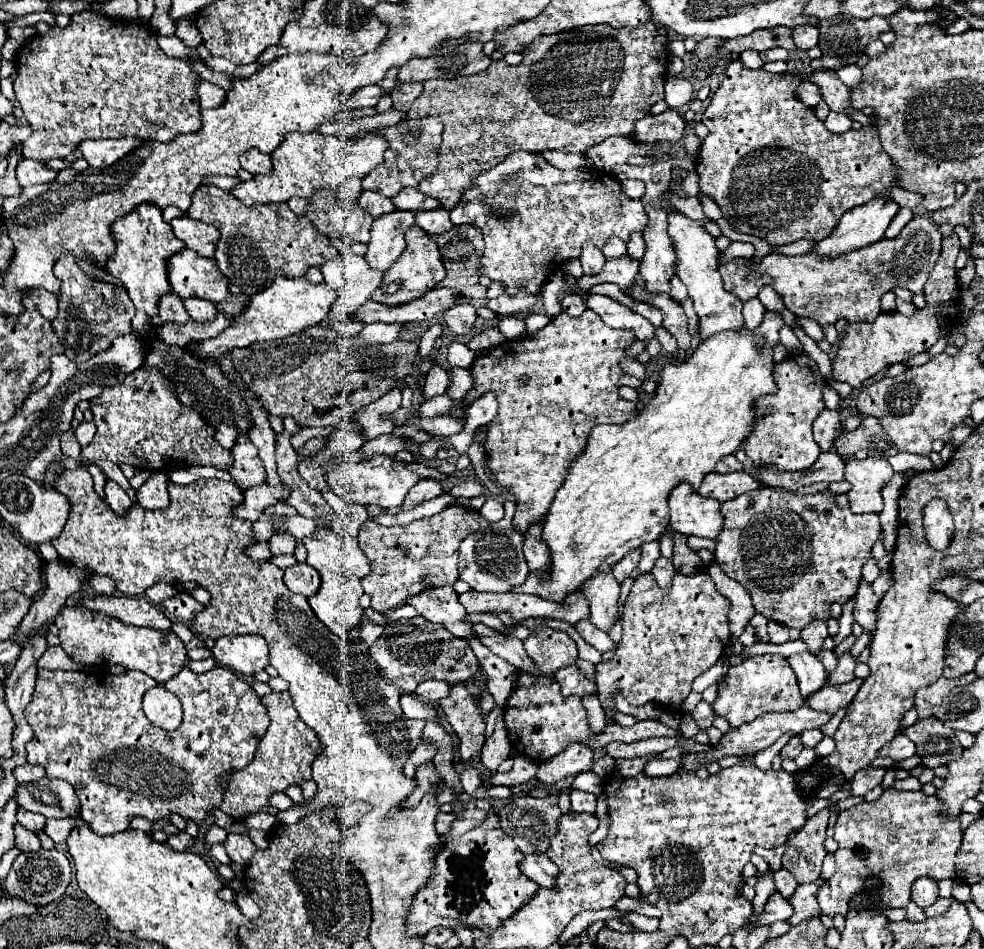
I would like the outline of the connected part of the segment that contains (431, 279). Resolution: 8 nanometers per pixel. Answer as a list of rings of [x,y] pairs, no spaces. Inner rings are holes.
[[[412,225],[410,231],[406,233],[406,249],[396,259],[396,263],[384,273],[382,285],[372,293],[372,299],[376,303],[384,303],[384,305],[402,305],[402,303],[414,301],[414,299],[422,297],[424,293],[428,293],[430,289],[434,289],[444,279],[444,275],[446,273],[444,273],[438,243],[426,231]]]

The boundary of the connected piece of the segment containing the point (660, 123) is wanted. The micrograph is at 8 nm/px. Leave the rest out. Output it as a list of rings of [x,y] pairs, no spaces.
[[[666,109],[658,115],[646,115],[640,121],[636,121],[634,139],[640,139],[644,143],[654,141],[680,141],[684,137],[684,119],[676,109]]]

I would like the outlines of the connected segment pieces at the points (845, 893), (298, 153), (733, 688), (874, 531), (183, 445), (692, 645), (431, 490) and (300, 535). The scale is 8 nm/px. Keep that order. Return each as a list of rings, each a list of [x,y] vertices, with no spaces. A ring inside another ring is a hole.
[[[894,787],[884,789],[876,801],[862,801],[842,813],[834,827],[834,839],[838,841],[836,855],[836,873],[820,887],[818,903],[824,915],[846,915],[848,899],[862,887],[866,875],[880,875],[884,879],[884,903],[888,907],[906,907],[910,901],[912,883],[926,875],[932,879],[954,879],[954,855],[962,841],[962,831],[958,819],[944,819],[940,803],[934,797],[924,795],[922,791],[898,791]]]
[[[312,131],[308,135],[288,133],[284,143],[272,153],[274,169],[266,175],[256,175],[254,179],[240,183],[232,189],[232,193],[246,205],[254,203],[280,203],[288,201],[292,195],[308,197],[316,187],[332,187],[342,199],[356,201],[362,195],[362,179],[380,163],[384,163],[384,151],[388,149],[388,141],[382,133],[366,133],[344,141],[336,135],[322,135]]]
[[[758,655],[742,665],[730,667],[726,677],[722,679],[718,687],[718,697],[712,703],[712,709],[716,715],[724,717],[730,727],[740,727],[742,723],[748,723],[762,713],[770,711],[796,711],[804,705],[804,699],[798,691],[796,675],[792,667],[788,665],[786,657],[782,655]]]
[[[758,487],[722,503],[722,515],[724,529],[718,535],[718,545],[714,551],[722,571],[750,593],[754,609],[760,615],[798,629],[804,629],[812,619],[826,621],[830,617],[830,603],[844,603],[844,599],[850,599],[856,593],[860,583],[860,569],[872,555],[870,549],[880,533],[878,515],[852,513],[844,493],[792,495]]]
[[[140,367],[126,375],[120,385],[106,387],[104,395],[90,401],[90,409],[98,431],[92,443],[82,449],[82,465],[108,459],[150,471],[174,471],[190,465],[212,465],[224,471],[230,467],[230,451],[214,441],[212,427],[196,411],[180,407],[172,387],[168,387],[166,379],[160,379],[156,369]]]
[[[698,571],[694,575],[674,575],[670,593],[660,591],[651,572],[640,575],[634,581],[634,587],[626,599],[620,645],[610,661],[602,661],[596,665],[598,697],[602,699],[604,707],[608,705],[608,701],[604,699],[614,699],[614,691],[620,691],[630,705],[638,707],[644,703],[658,703],[666,709],[678,711],[680,703],[690,693],[692,681],[724,655],[724,649],[730,639],[728,611],[730,601],[716,591],[716,585],[706,571]]]
[[[420,479],[420,481],[408,491],[408,495],[406,495],[404,503],[400,505],[400,509],[402,509],[402,511],[410,511],[410,509],[414,509],[416,505],[420,505],[422,501],[434,499],[434,497],[438,497],[438,495],[442,495],[442,493],[444,493],[444,489],[442,489],[442,485],[440,485],[438,481],[434,481],[434,479]]]
[[[294,515],[294,517],[276,517],[274,523],[276,523],[280,529],[290,531],[296,539],[304,539],[304,537],[312,535],[316,521],[306,519],[306,517],[302,517],[302,515]]]

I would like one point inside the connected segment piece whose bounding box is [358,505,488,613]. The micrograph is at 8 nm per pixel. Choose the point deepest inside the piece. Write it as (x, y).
(406, 560)

